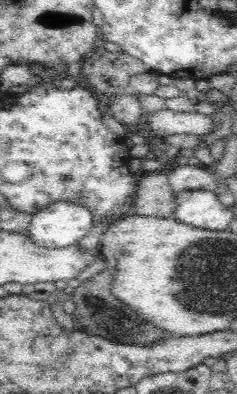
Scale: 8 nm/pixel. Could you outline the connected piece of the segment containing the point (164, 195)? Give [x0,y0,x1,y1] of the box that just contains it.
[132,172,175,218]

